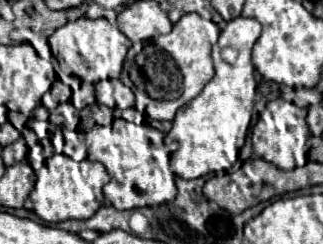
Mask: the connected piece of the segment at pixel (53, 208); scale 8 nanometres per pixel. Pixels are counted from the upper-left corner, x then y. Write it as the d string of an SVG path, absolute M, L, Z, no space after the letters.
M56 153L36 173L36 185L30 193L34 213L46 223L58 223L66 219L90 219L100 209L103 200L102 189L109 181L110 175L102 163L92 163L88 159L78 163L63 153Z

